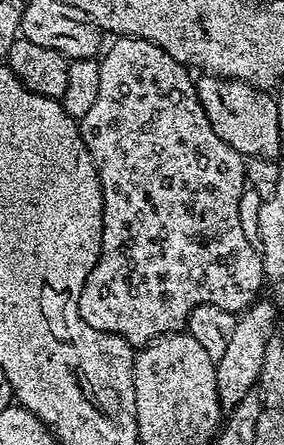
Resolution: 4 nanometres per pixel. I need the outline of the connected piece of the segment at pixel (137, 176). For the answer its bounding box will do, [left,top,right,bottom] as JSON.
[78,37,266,349]

